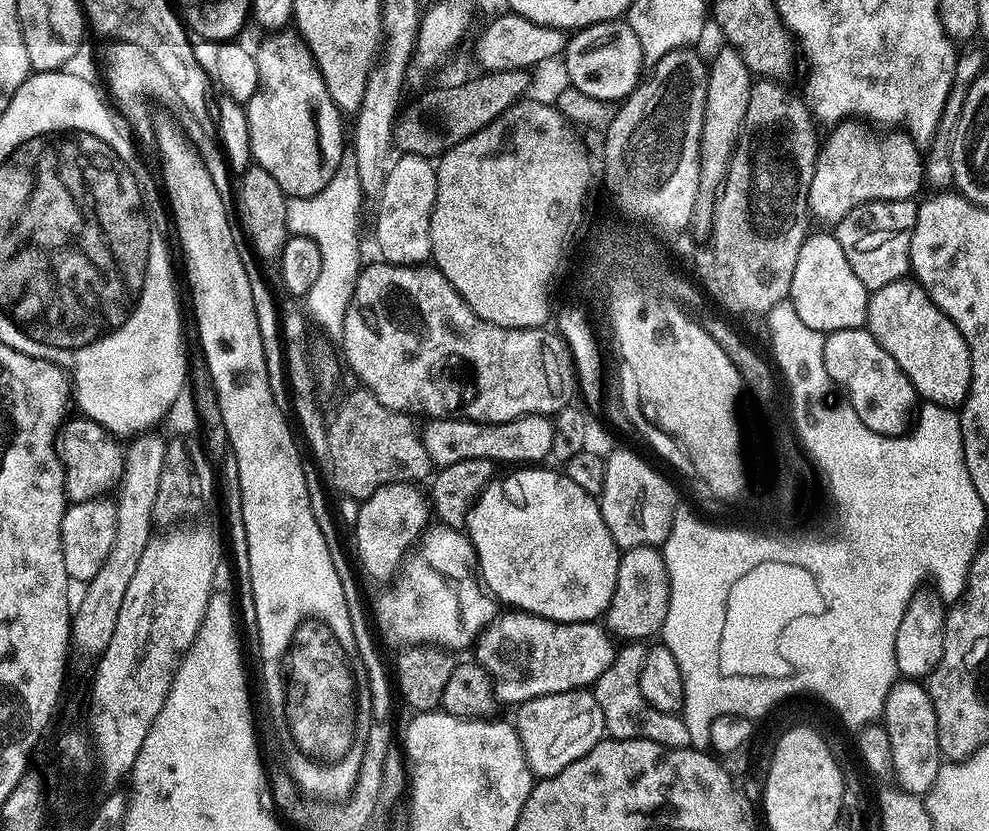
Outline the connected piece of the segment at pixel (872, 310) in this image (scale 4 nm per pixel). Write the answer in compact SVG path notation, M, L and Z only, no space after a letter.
M905 278L890 282L871 293L868 297L866 327L882 350L886 350L886 354L898 362L906 378L910 378L917 397L953 410L963 405L972 381L968 347L962 334L958 334L958 326L954 326L950 318L946 318L932 305L919 284Z

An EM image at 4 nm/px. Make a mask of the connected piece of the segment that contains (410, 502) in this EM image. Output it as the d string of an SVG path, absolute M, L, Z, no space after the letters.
M387 484L374 490L374 494L370 494L370 498L366 498L360 504L360 510L354 521L356 527L354 556L358 564L360 559L359 567L362 572L364 567L366 575L373 576L376 580L390 579L396 571L397 573L401 571L408 547L423 537L430 524L428 521L430 504L425 493L423 496L418 489L416 484Z

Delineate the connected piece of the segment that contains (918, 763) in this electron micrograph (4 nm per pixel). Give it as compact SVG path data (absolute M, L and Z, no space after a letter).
M907 678L897 679L890 694L884 697L882 726L888 731L893 750L895 783L910 795L923 797L924 792L931 793L937 787L942 757L938 746L938 722L927 687Z

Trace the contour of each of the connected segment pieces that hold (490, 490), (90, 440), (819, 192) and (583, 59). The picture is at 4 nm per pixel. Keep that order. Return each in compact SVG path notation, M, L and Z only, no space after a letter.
M520 466L509 476L493 478L480 492L480 496L472 503L468 509L468 523L466 525L466 535L472 542L472 548L476 551L476 562L478 565L478 576L482 581L483 587L501 605L507 606L512 610L528 612L531 616L541 616L546 620L553 620L559 624L573 624L574 622L596 622L603 617L608 611L608 606L612 602L614 594L614 586L618 582L618 566L622 549L614 542L614 538L610 534L610 530L606 530L606 522L600 513L599 499L590 494L586 494L586 490L581 490L575 484L570 482L570 478L565 476L563 471L552 468L544 468L548 466Z
M69 419L56 434L56 456L64 468L64 494L72 504L101 499L124 477L125 449L121 441L98 422L79 419Z
M846 122L837 125L828 141L819 145L816 153L816 169L814 178L810 178L810 190L808 191L808 210L813 217L825 220L828 226L834 226L850 210L854 210L860 204L870 204L873 200L910 200L917 194L920 183L925 183L925 167L922 165L922 156L917 145L905 135L890 136L882 140L866 136L855 128L855 123Z
M624 18L598 22L588 28L573 31L562 53L562 59L569 74L569 85L573 89L576 87L575 91L589 101L623 101L640 83L640 67L646 64L638 34L634 34L634 30Z

